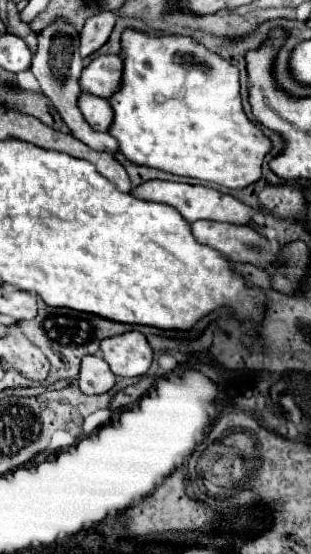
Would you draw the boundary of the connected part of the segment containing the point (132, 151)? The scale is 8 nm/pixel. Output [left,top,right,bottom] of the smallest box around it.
[109,29,271,189]

